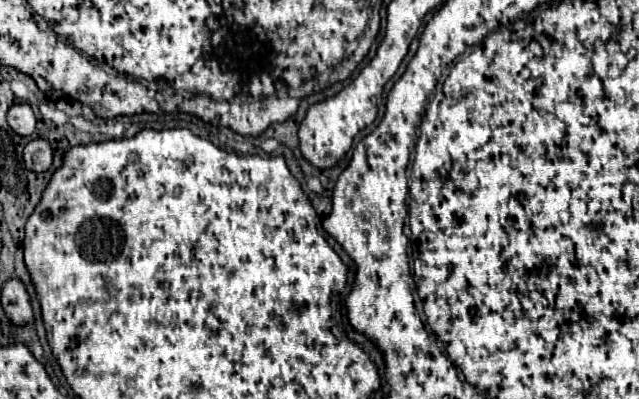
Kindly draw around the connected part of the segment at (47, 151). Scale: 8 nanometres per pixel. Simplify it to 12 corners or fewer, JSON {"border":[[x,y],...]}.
{"border":[[43,138],[25,146],[25,168],[47,172],[53,148]]}

